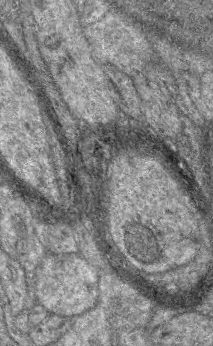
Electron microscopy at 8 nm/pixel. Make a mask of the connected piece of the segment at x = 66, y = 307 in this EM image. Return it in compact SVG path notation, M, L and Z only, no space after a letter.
M47 253L36 269L36 302L50 314L76 318L93 308L99 295L99 277L101 271L88 263L79 253Z

